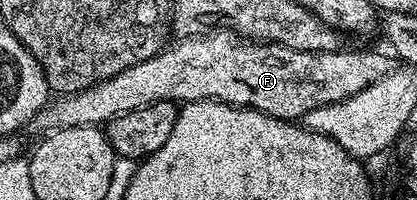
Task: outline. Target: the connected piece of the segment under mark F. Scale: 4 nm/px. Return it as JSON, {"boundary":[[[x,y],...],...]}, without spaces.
{"boundary":[[[225,30],[207,32],[204,36],[182,38],[174,43],[163,48],[161,52],[157,52],[152,58],[148,58],[112,78],[102,80],[90,88],[59,95],[53,103],[34,115],[33,127],[38,127],[42,134],[46,134],[60,128],[102,126],[126,112],[139,112],[141,108],[147,108],[149,104],[155,104],[161,100],[175,102],[219,100],[225,104],[234,104],[237,108],[254,108],[257,112],[263,112],[281,120],[298,122],[312,110],[329,104],[339,104],[340,101],[347,100],[350,96],[360,94],[362,90],[372,86],[377,80],[384,78],[396,68],[395,61],[385,51],[383,51],[384,53],[346,52],[347,50],[301,52],[286,48],[283,44],[263,44],[252,40],[243,40],[235,36],[234,33]]]}

